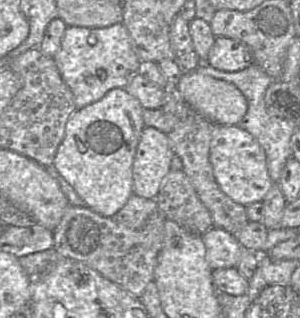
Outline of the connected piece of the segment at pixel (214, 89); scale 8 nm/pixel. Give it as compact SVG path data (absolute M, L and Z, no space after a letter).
M183 71L177 88L193 109L218 126L239 125L247 113L247 100L232 83Z

